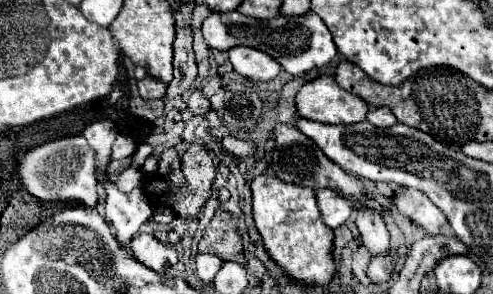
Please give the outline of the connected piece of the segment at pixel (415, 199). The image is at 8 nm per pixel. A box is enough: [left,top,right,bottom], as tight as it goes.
[394,188,448,236]

